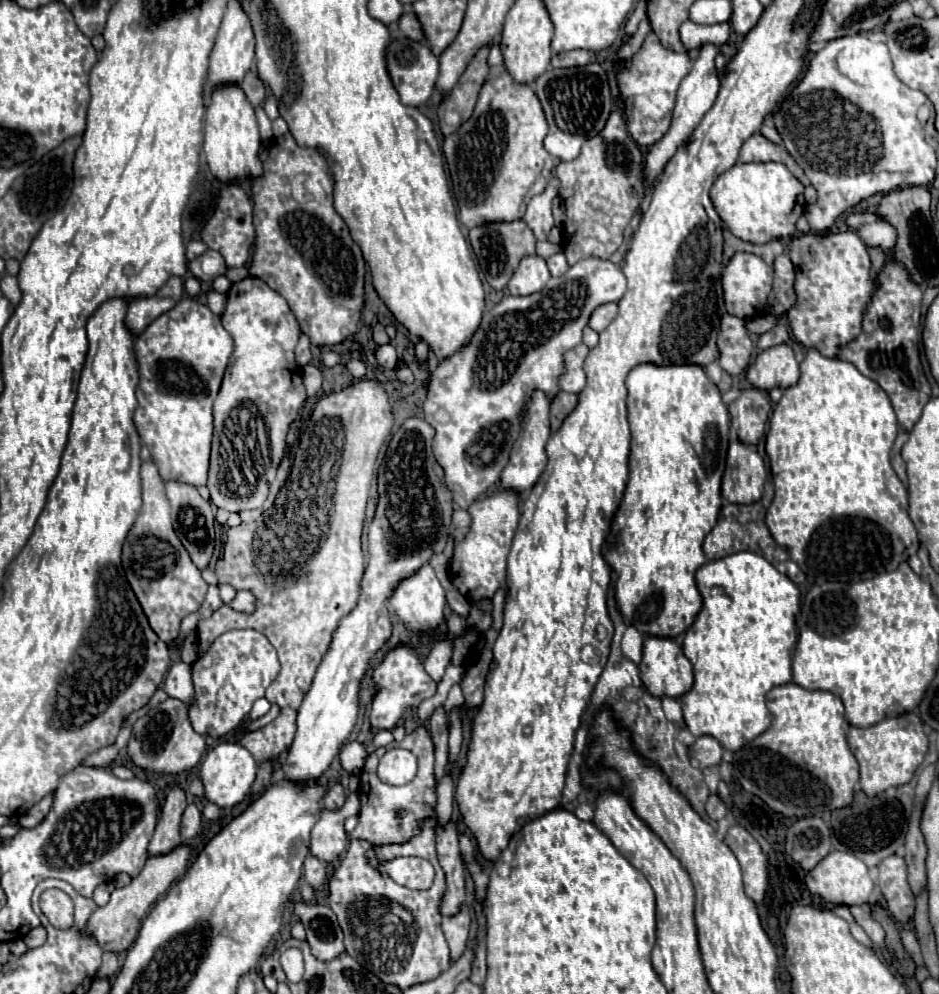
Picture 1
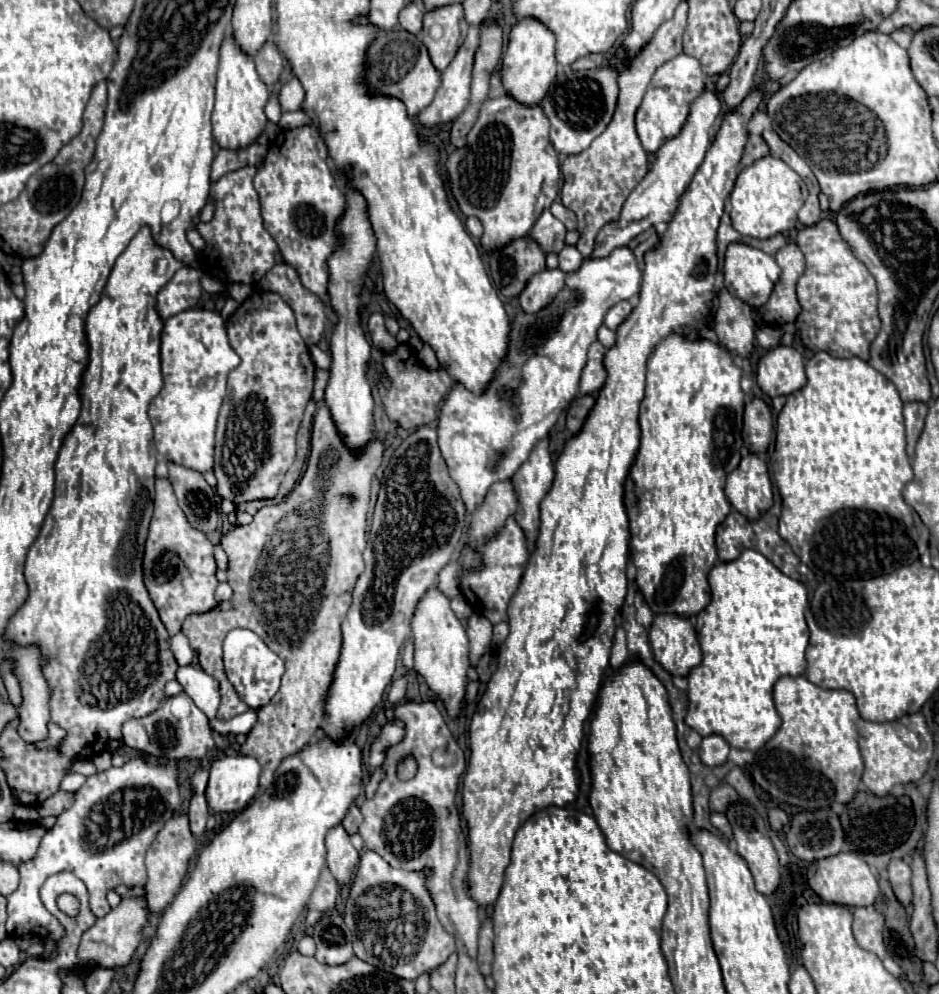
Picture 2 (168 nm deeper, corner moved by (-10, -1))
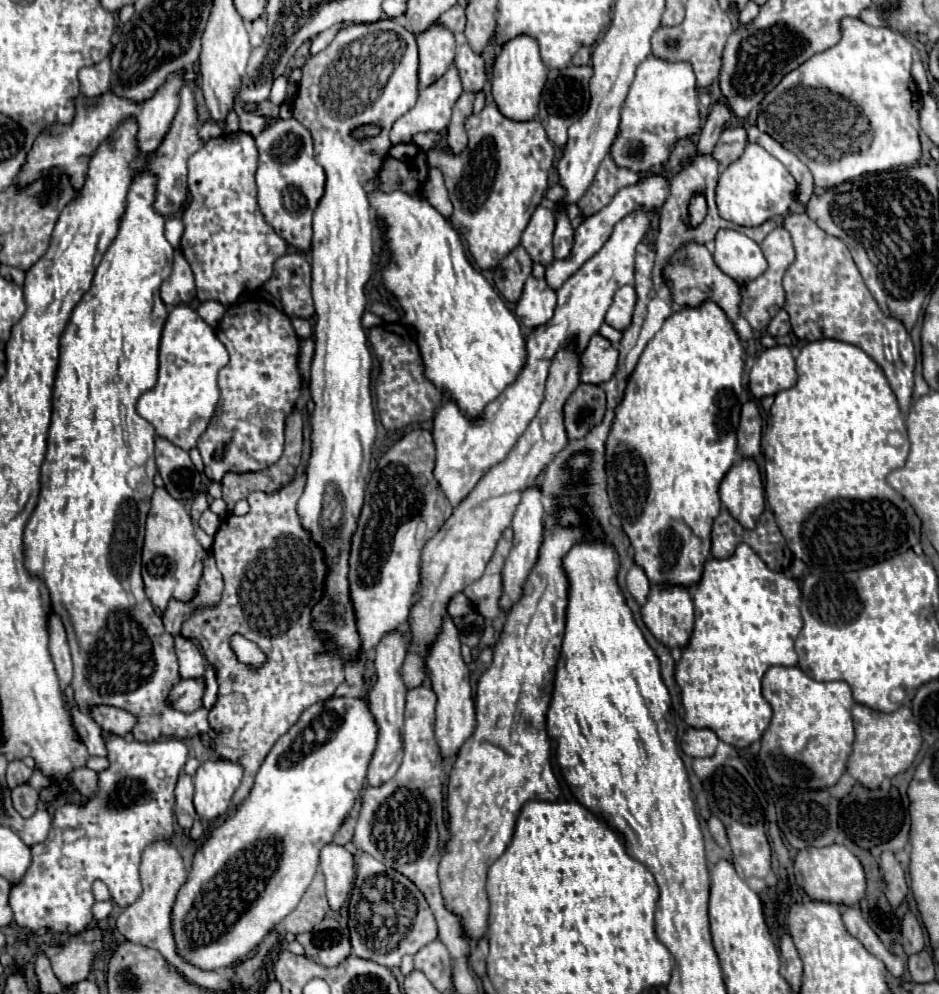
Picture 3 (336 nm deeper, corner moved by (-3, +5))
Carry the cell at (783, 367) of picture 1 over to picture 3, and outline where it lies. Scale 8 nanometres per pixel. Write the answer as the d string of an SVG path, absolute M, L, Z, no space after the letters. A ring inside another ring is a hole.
M788 346L764 350L758 356L758 362L752 366L748 378L748 388L756 400L792 388L796 384L796 370Z

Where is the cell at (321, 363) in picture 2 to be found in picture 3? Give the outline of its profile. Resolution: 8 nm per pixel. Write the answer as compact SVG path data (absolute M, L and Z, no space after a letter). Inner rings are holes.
M295 317L291 321L295 329L295 332L300 339L306 339L312 337L313 329L309 320Z

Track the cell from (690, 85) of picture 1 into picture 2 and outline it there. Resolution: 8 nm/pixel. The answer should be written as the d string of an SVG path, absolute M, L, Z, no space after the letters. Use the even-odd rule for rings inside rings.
M705 88L693 102L691 102L691 110L687 116L687 122L683 124L681 132L673 138L667 140L655 154L655 162L651 164L647 176L637 184L637 188L631 192L631 196L627 198L621 218L617 222L607 224L599 236L597 236L597 244L595 244L595 258L603 258L607 256L613 248L619 246L627 246L637 234L641 234L643 230L659 224L659 222L669 222L671 214L677 208L679 196L683 194L683 190L687 188L689 180L693 178L695 170L699 168L699 164L705 158L705 152L711 144L711 134L713 134L713 126L715 120L719 116L719 112L723 110L721 104L721 96L717 94L717 90Z

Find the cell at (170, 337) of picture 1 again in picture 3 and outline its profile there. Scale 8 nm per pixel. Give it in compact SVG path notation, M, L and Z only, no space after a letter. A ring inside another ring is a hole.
M176 306L164 324L160 342L160 372L152 390L140 396L138 414L146 418L158 436L190 450L208 426L220 398L218 372L228 364L228 350L216 338L214 330L190 306Z

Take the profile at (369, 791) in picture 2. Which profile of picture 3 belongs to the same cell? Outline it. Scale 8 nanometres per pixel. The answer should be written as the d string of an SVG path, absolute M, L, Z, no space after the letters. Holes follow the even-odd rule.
M398 630L388 632L376 646L376 684L372 686L368 700L370 700L370 708L372 714L376 716L378 728L380 728L380 736L378 736L378 746L376 752L370 760L368 766L368 784L370 786L382 786L388 780L394 778L394 774L398 772L400 764L402 764L402 756L404 756L404 748L402 748L402 726L404 726L404 704L406 704L406 688L404 682L400 680L400 664L404 662L404 652L406 652L406 642L402 638L402 634Z

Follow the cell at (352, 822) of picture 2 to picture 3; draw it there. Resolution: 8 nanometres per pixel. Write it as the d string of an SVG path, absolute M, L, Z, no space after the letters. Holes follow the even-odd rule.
M350 816L350 818L342 824L340 832L334 836L334 844L340 844L340 846L348 844L348 842L352 840L352 836L354 836L354 826L356 826L356 820Z

